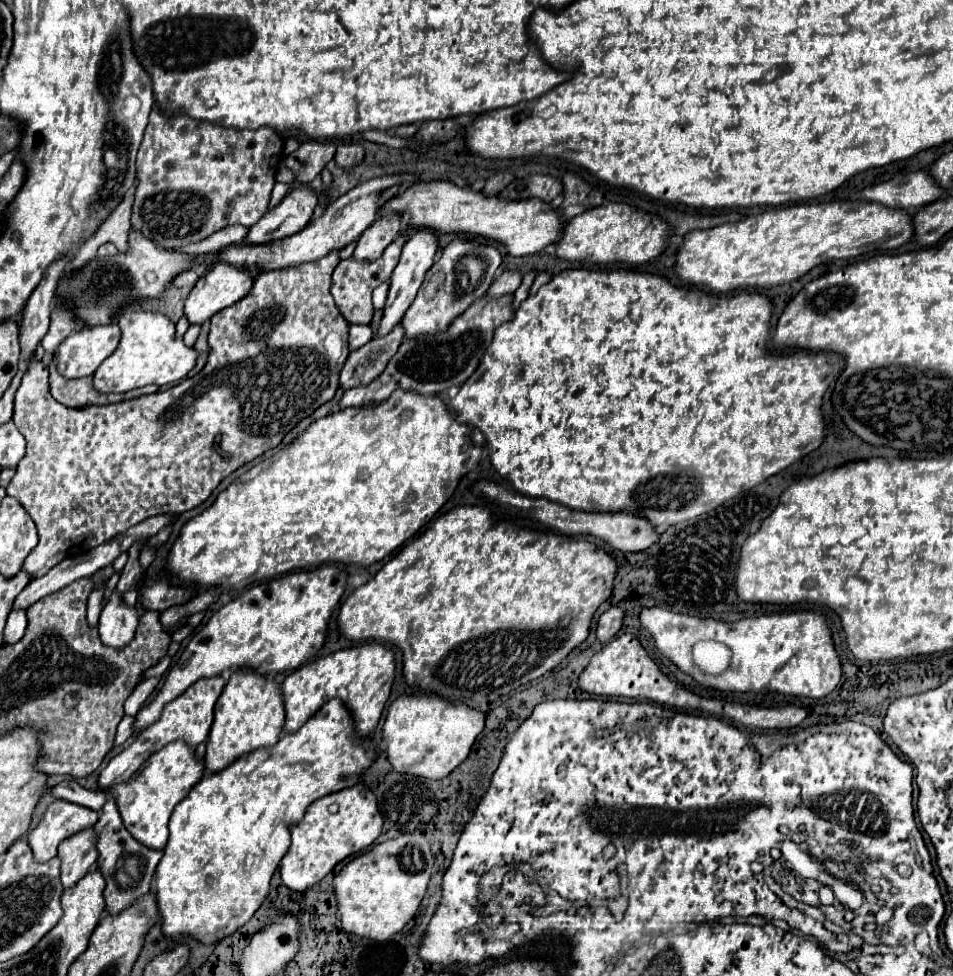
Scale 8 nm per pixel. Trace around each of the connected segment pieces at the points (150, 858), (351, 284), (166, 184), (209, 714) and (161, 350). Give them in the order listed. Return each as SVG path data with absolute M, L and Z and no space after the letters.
M107 798L103 810L99 812L99 820L95 824L95 836L97 836L95 848L99 852L97 870L105 878L105 890L103 890L105 912L111 916L117 916L127 908L131 908L139 898L151 892L151 882L153 882L155 868L161 860L161 850L149 850L127 832L119 816L115 798Z
M405 238L395 240L391 246L385 248L383 256L379 260L373 262L359 262L359 260L343 260L339 262L339 266L333 272L333 284L331 284L331 294L335 298L335 304L339 308L339 312L343 314L343 318L349 324L369 324L371 316L373 316L373 304L371 304L371 292L373 288L377 288L379 284L383 284L385 280L389 280L393 268L399 262L399 254L401 254L401 246L403 246Z
M151 110L149 124L137 154L137 190L131 212L131 226L149 238L157 248L175 250L195 244L209 234L229 226L243 224L251 228L263 218L269 206L269 194L275 184L279 160L283 156L283 138L269 128L259 132L227 132L217 124L199 124L179 116L179 120L163 120Z
M215 676L215 678L201 678L199 682L195 682L193 686L189 686L181 696L177 696L175 700L171 700L167 704L167 708L163 708L163 714L159 718L159 722L155 722L153 726L145 728L137 738L135 742L125 748L121 754L117 754L115 758L109 760L109 764L101 770L99 774L99 790L109 790L113 788L115 784L123 784L131 778L131 774L135 774L147 760L151 754L155 754L157 750L161 750L163 746L175 742L175 740L183 740L187 746L191 746L193 750L207 740L209 736L209 728L211 728L211 722L213 722L213 706L217 702L217 698L221 696L223 692L223 686L225 686L225 678L223 676Z
M125 310L117 316L117 324L121 328L121 340L117 350L103 360L103 364L93 374L93 386L99 392L129 392L133 388L141 388L147 384L171 384L179 382L187 376L187 372L195 366L197 352L187 348L181 338L175 336L175 324L161 312L135 312Z

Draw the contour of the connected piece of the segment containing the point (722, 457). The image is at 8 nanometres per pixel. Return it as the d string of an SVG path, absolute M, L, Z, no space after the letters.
M565 270L561 274L557 274L549 284L539 288L539 294L527 296L527 300L521 302L521 306L515 310L515 316L509 322L503 322L493 336L491 346L487 348L483 360L479 362L477 370L471 374L471 378L467 378L461 386L461 390L455 396L455 412L457 418L473 428L479 428L481 434L485 434L485 442L489 446L489 458L493 468L513 484L515 490L519 490L525 496L533 496L533 498L547 498L553 502L559 502L567 508L573 510L581 510L581 512L623 512L627 510L627 514L639 516L649 520L655 528L657 526L671 526L689 518L695 518L699 514L705 514L717 506L721 506L723 502L735 498L737 494L741 494L743 490L751 490L753 486L761 484L763 480L767 480L773 474L779 474L781 470L785 470L787 466L791 466L793 462L797 462L799 458L803 458L805 454L813 452L815 448L819 448L819 444L823 442L825 436L825 424L819 412L821 406L821 398L823 392L827 388L825 384L825 374L829 374L829 364L827 364L827 356L825 354L805 354L805 352L791 352L791 354L769 354L765 352L765 340L767 340L767 330L769 330L769 318L771 318L771 304L765 296L759 294L733 294L731 300L721 296L721 294L707 294L707 292L699 292L693 288L681 288L681 286L673 286L669 280L661 278L661 276L653 276L653 274L637 274L637 272L627 272L627 270L613 270L613 272L601 272L601 270Z

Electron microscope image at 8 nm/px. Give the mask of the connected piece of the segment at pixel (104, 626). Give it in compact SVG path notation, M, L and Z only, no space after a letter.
M117 592L109 598L107 606L99 618L99 638L103 646L109 648L125 648L133 638L139 624L139 616L135 608L127 608Z

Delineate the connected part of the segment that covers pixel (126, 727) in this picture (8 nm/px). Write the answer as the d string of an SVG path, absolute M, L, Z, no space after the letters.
M123 716L123 720L117 726L117 734L115 734L115 746L121 746L129 736L131 736L131 724L133 724L133 716Z

